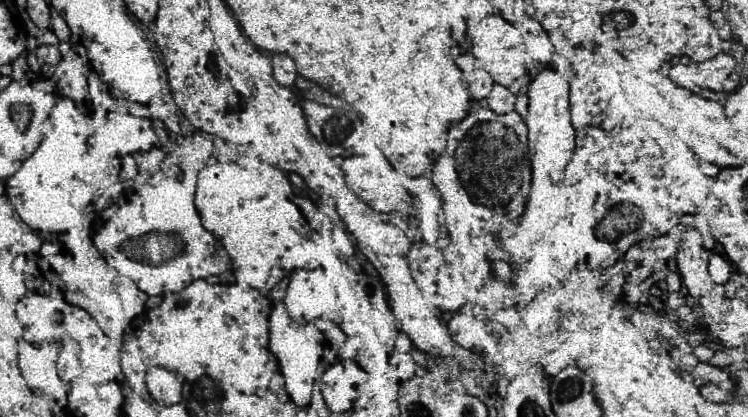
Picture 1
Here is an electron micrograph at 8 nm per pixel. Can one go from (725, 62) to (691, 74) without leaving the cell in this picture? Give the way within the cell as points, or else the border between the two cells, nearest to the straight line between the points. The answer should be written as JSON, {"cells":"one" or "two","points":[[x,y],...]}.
{"cells":"one","points":[[712,67]]}

